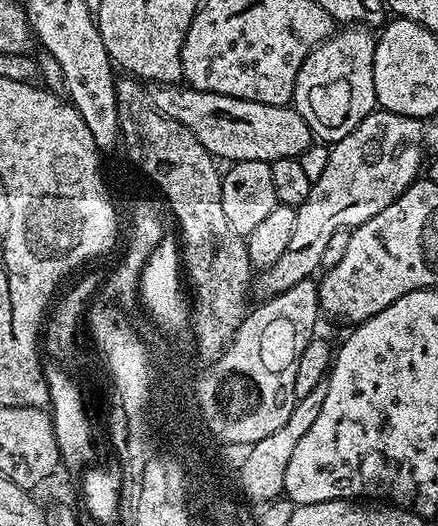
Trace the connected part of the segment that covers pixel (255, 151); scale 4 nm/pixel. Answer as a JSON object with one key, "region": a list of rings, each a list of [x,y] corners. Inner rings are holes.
{"region":[[[159,85],[154,90],[155,92],[152,90],[149,95],[151,104],[165,117],[176,119],[178,123],[185,125],[185,129],[189,129],[189,133],[193,133],[193,137],[197,137],[197,141],[201,141],[201,145],[205,145],[205,149],[209,154],[214,155],[216,160],[224,161],[223,159],[227,159],[226,162],[228,164],[240,163],[241,161],[265,161],[266,163],[271,163],[274,159],[297,159],[305,153],[305,149],[313,146],[313,136],[309,125],[305,125],[305,117],[301,117],[301,113],[297,113],[294,106],[265,105],[261,101],[245,101],[244,99],[213,93],[212,91],[198,91],[186,85]]]}

